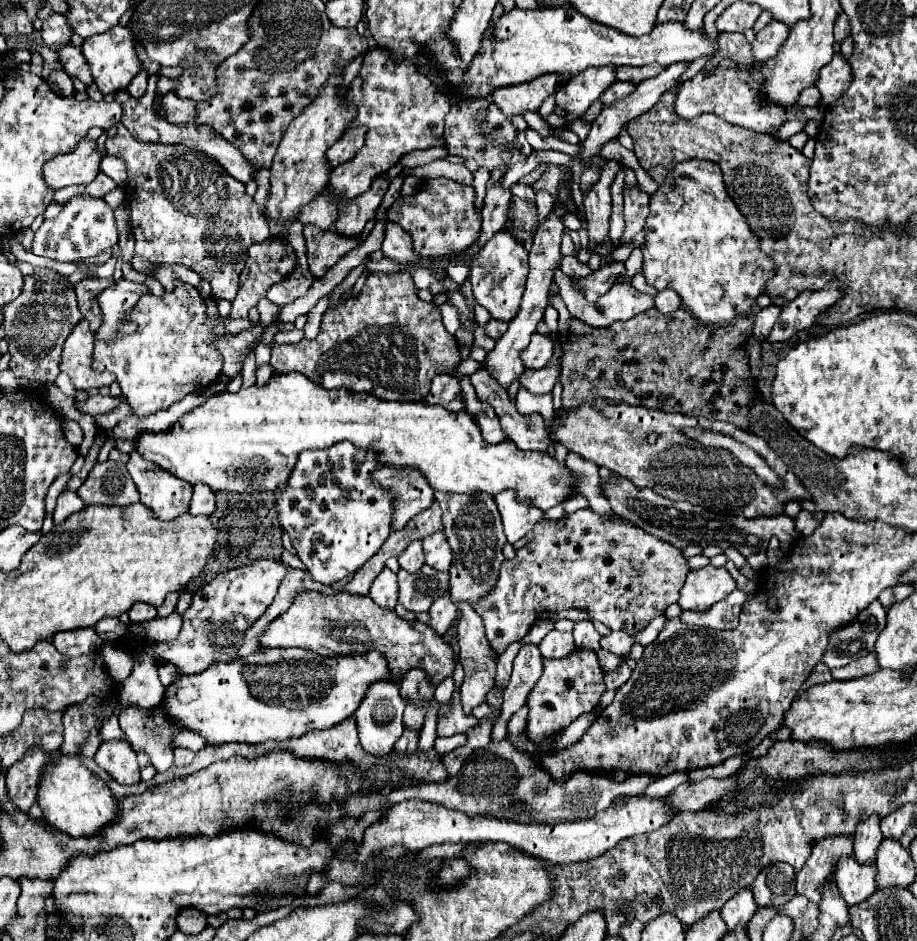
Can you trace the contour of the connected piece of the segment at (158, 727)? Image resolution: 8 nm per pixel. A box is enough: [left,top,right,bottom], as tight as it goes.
[118,704,182,772]

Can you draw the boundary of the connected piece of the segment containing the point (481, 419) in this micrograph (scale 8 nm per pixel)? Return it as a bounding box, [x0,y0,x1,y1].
[460,375,506,444]

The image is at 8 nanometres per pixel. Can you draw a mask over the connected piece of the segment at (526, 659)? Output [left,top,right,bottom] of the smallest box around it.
[492,644,542,742]

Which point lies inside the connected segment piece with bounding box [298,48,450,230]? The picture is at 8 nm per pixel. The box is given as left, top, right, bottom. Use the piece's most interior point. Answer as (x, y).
(403, 112)

